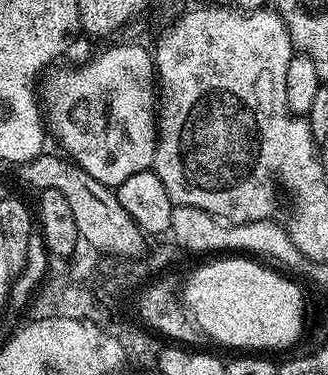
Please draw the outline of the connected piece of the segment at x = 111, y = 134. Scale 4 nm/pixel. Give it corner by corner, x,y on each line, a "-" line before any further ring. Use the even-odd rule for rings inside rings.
124,42
128,44
120,44
117,48
108,48
101,56
93,58
89,64
84,64
81,68
60,68
55,69
56,80
43,81
42,84
42,112
46,117
46,128
49,133
52,132
58,139
64,143
66,151
70,152
81,168
86,170
86,174
90,174
94,178
98,178
98,182
102,182
107,188
113,190
119,188
122,182
126,182
126,178
134,178
134,174
139,172
147,172
152,168
152,159
156,156
156,138
158,135
158,81
156,79
156,65
154,56
151,51
148,52
140,44
132,44
136,42

